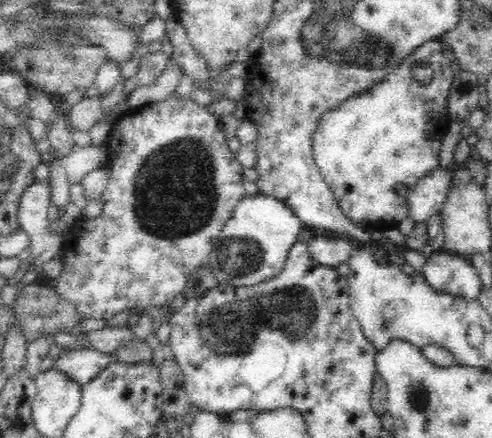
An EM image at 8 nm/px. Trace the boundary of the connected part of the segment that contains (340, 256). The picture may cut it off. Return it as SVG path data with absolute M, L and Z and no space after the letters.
M341 234L340 239L316 236L307 243L317 261L335 268L337 264L346 262L354 252L353 239L349 234Z

